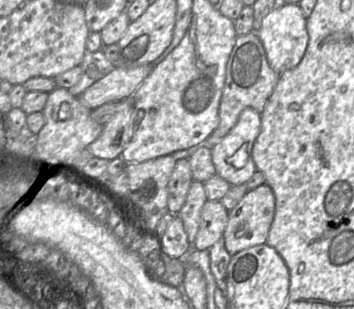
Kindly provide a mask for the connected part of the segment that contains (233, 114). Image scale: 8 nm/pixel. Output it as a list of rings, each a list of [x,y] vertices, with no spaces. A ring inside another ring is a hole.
[[[256,31],[237,36],[226,65],[225,84],[219,105],[219,124],[209,138],[209,145],[211,146],[228,134],[244,109],[253,108],[261,113],[279,77],[280,74],[270,67],[265,49]]]

